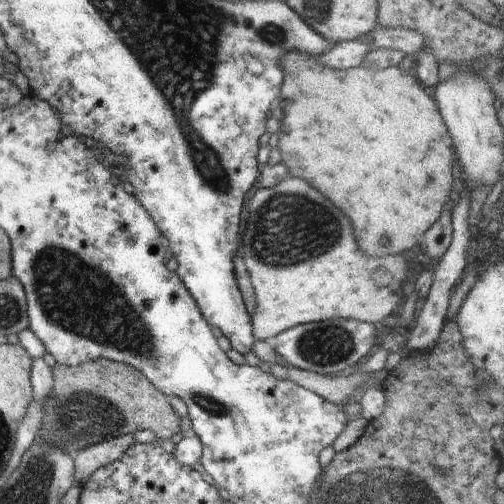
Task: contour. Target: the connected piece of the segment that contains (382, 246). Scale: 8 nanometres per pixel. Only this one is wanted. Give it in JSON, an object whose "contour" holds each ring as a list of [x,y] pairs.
{"contour":[[[300,52],[284,54],[278,64],[286,74],[280,94],[284,118],[277,132],[277,147],[280,150],[282,146],[282,162],[290,176],[306,180],[346,212],[354,224],[356,242],[366,256],[416,250],[422,234],[441,215],[454,180],[455,148],[433,92],[428,91],[413,72],[408,73],[400,67],[368,70],[356,66],[348,70],[330,70],[316,62],[316,58],[302,56]]]}

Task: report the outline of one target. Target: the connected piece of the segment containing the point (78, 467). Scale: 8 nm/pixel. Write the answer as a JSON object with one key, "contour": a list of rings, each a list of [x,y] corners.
{"contour":[[[128,433],[82,449],[74,456],[75,484],[83,485],[96,470],[118,460],[133,442],[132,434]]]}

